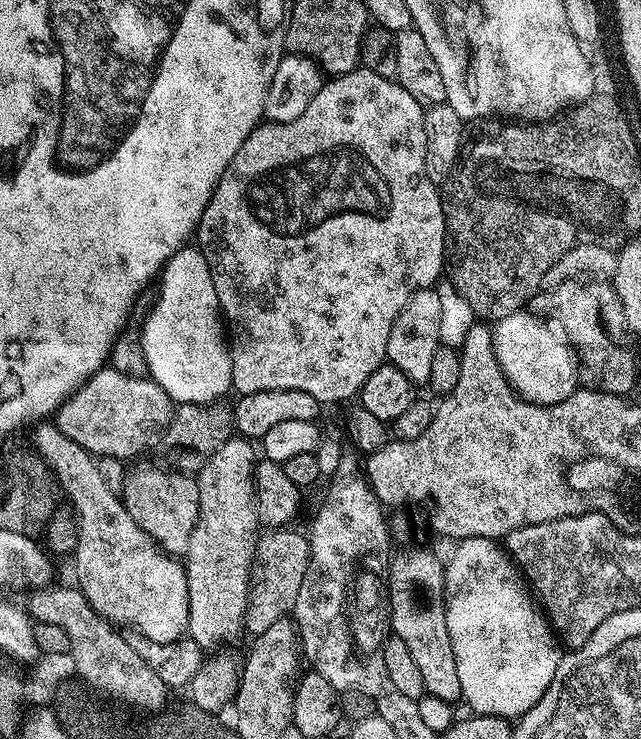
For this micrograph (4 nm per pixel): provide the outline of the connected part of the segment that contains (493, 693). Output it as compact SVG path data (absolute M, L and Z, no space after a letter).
M475 536L459 541L453 548L456 549L453 550L452 557L447 557L444 570L444 597L446 598L446 626L450 630L450 646L454 646L454 662L458 662L458 682L460 683L460 694L463 703L468 703L472 707L471 711L473 713L482 716L519 718L524 713L529 712L540 701L542 694L546 694L550 682L554 682L554 674L558 670L562 655L561 649L558 647L557 637L554 635L552 626L548 623L543 611L534 603L523 575L497 541Z

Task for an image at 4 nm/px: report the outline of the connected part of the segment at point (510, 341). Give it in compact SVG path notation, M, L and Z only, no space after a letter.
M521 310L495 321L492 347L496 350L504 377L512 384L516 395L532 404L554 405L576 392L578 357L563 339L560 341L538 317L527 311Z

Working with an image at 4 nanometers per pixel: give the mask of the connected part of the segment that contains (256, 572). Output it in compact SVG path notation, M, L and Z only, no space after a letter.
M272 530L267 533L269 536L261 535L257 539L246 617L246 628L249 633L259 634L270 630L270 626L285 619L298 602L298 590L302 590L308 561L312 559L312 550L303 531L288 531L292 530Z

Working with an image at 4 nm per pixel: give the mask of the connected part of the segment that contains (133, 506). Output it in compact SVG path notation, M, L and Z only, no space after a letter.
M144 468L133 476L131 473L125 479L122 499L130 518L138 522L140 529L155 542L157 548L173 558L180 558L187 553L190 536L196 529L200 513L198 486L191 475L160 468Z

